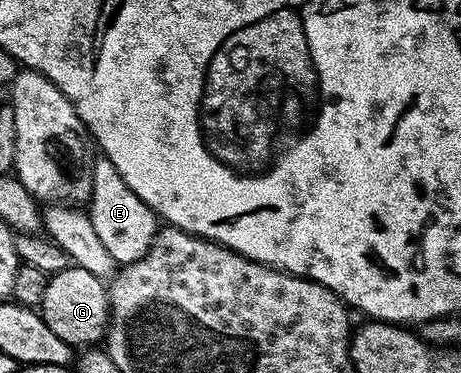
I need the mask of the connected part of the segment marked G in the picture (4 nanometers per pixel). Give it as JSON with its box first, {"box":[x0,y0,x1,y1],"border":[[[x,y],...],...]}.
{"box":[41,264,111,348],"border":[[[74,264],[47,279],[45,296],[41,305],[45,324],[61,340],[73,348],[91,348],[104,341],[107,327],[111,321],[111,300],[104,279],[85,272],[85,268]]]}

